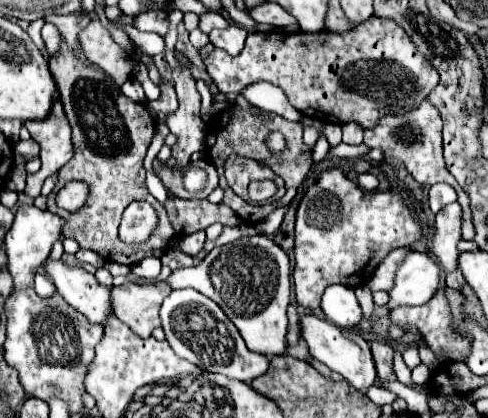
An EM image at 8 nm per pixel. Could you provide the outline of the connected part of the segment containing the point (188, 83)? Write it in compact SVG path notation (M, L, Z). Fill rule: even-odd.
M183 63L181 71L173 73L173 79L179 97L179 109L177 113L169 115L167 127L173 135L177 135L177 143L171 147L171 155L177 165L171 167L171 171L181 171L189 165L193 151L205 149L205 123L199 117L201 95L195 89L195 79Z

